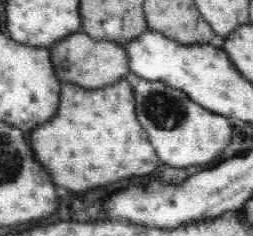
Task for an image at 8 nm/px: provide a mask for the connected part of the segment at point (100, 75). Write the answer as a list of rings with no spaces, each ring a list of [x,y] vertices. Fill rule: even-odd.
[[[82,31],[55,43],[50,48],[50,56],[59,80],[82,85],[83,88],[103,88],[130,77],[130,57],[122,45],[107,40],[95,40]]]

